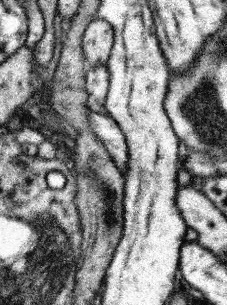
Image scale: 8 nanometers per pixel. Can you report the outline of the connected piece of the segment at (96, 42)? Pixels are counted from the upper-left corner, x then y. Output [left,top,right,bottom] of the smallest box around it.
[80,20,113,68]

